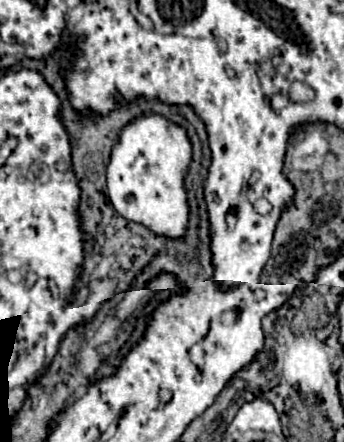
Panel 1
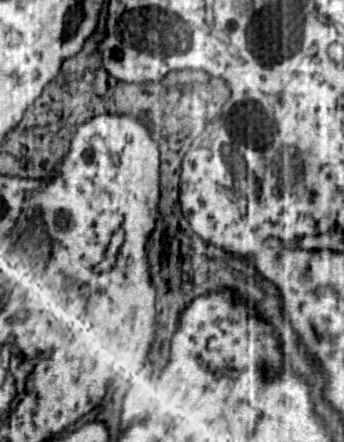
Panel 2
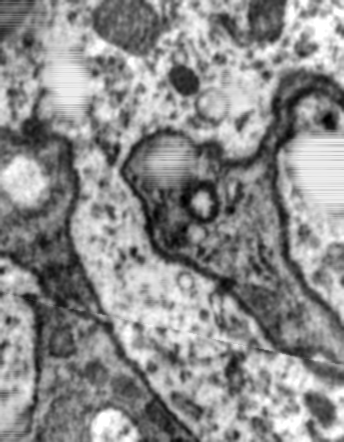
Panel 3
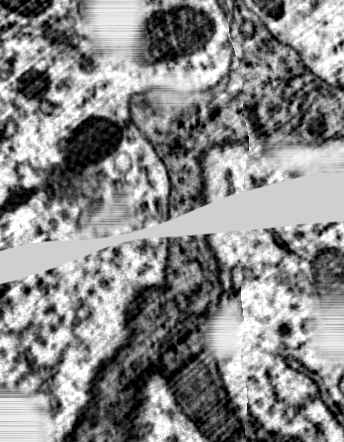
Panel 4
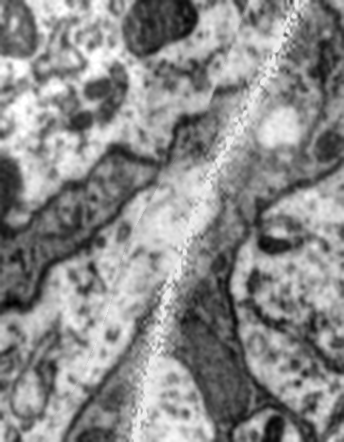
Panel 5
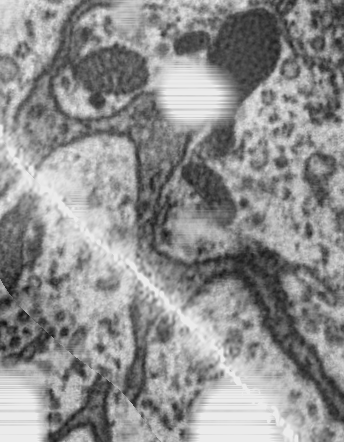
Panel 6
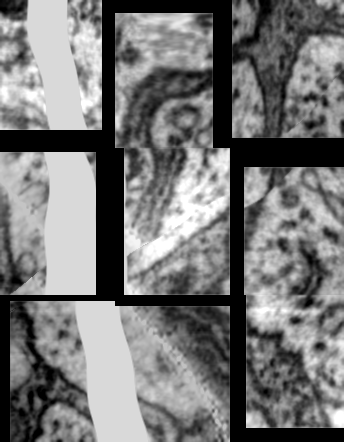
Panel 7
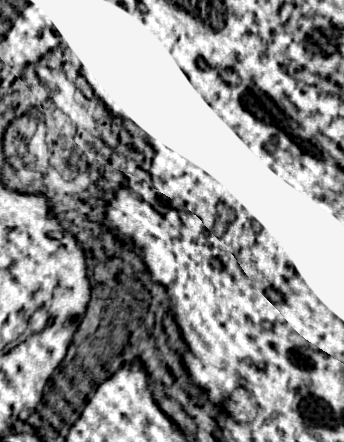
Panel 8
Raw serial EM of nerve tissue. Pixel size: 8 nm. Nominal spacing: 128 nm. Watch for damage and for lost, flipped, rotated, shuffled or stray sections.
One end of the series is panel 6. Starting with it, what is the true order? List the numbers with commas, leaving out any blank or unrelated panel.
6, 2, 4, 8, 5, 3, 1, 7

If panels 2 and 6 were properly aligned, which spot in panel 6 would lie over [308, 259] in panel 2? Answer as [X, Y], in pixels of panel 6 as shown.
[291, 285]

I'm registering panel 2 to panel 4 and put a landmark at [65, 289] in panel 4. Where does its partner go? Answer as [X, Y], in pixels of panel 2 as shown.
[285, 250]

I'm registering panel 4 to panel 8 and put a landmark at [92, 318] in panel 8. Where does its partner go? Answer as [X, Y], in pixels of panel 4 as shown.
[224, 387]

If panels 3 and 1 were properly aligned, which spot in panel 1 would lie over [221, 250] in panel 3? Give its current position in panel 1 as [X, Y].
[119, 241]

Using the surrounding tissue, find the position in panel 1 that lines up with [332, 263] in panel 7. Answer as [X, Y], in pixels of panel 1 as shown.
[34, 238]

